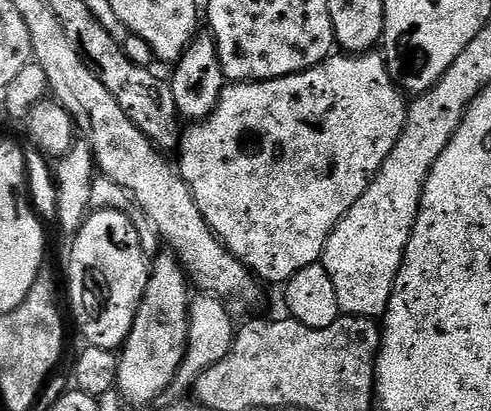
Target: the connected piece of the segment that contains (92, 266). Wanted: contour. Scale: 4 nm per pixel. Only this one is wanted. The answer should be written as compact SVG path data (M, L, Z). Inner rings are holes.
M94 210L71 243L69 297L75 321L86 339L84 342L90 347L120 352L129 340L151 268L137 229L123 212Z

